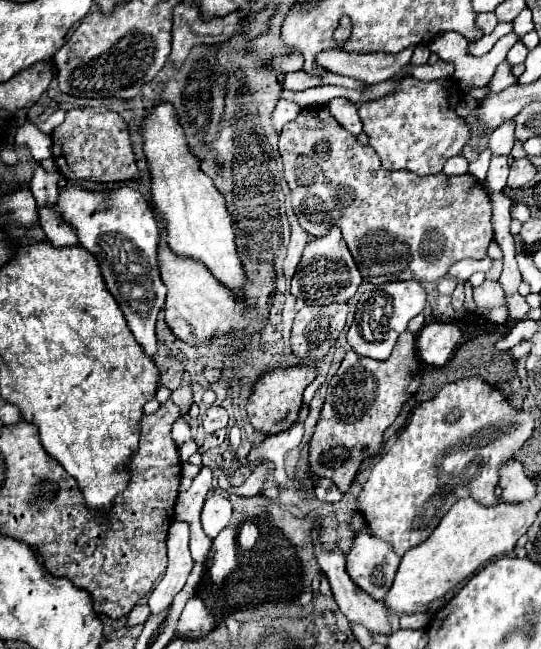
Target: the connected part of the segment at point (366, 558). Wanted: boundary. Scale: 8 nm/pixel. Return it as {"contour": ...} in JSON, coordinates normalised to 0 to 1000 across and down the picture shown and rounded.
{"contour":[[[678,817],[656,826],[652,844],[641,854],[641,881],[664,906],[671,906],[689,921],[708,924],[719,912],[741,860],[726,844],[689,829]]]}

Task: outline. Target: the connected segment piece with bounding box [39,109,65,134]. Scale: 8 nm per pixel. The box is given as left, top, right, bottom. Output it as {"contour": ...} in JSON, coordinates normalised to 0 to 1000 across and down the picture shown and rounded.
{"contour":[[[105,169],[79,193],[72,197],[79,205],[94,206],[120,183],[120,173]]]}

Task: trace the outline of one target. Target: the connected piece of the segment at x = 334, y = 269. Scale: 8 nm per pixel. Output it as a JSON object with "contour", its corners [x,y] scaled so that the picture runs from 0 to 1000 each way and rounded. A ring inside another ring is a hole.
{"contour":[[[608,351],[608,357],[601,364],[590,364],[564,379],[549,419],[538,431],[538,453],[545,459],[564,462],[567,468],[641,465],[660,450],[667,435],[671,435],[671,425],[660,416],[656,401],[649,398],[649,388],[630,364],[630,354]]]}

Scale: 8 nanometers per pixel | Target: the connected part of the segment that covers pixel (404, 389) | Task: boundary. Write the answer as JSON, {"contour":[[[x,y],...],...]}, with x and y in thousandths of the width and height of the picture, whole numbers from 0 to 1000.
{"contour":[[[745,512],[723,542],[723,549],[708,558],[671,552],[656,545],[652,539],[638,545],[630,567],[619,573],[619,579],[608,589],[604,598],[604,613],[590,641],[590,650],[582,656],[582,669],[571,681],[571,721],[579,730],[593,737],[608,737],[623,746],[623,752],[638,761],[667,718],[667,712],[682,703],[689,703],[704,684],[708,684],[708,666],[730,650],[741,626],[760,613],[778,592],[778,570],[774,570],[774,555],[767,542],[767,515]]]}

